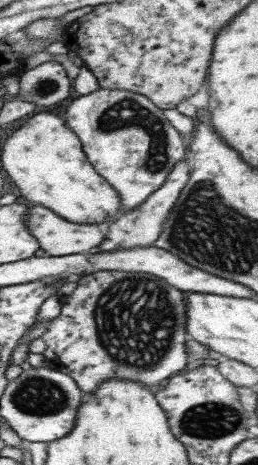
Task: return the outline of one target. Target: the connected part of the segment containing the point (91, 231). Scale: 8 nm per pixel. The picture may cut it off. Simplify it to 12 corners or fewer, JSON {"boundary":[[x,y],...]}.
{"boundary":[[29,206],[49,257],[92,253],[107,237],[98,223],[76,223]]}

